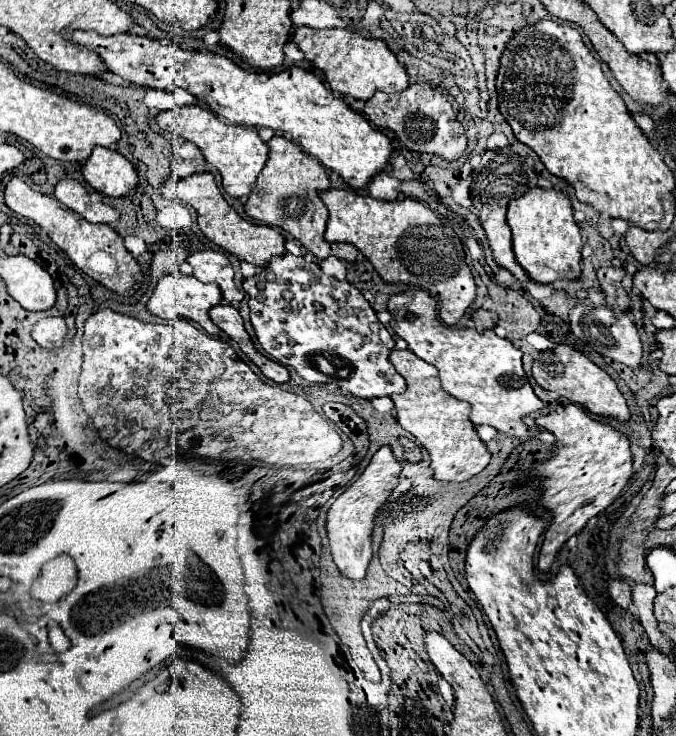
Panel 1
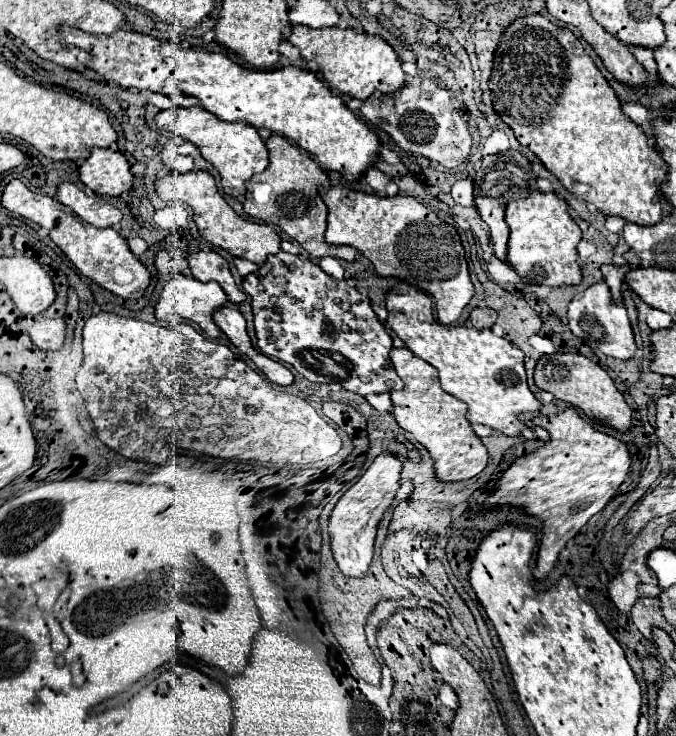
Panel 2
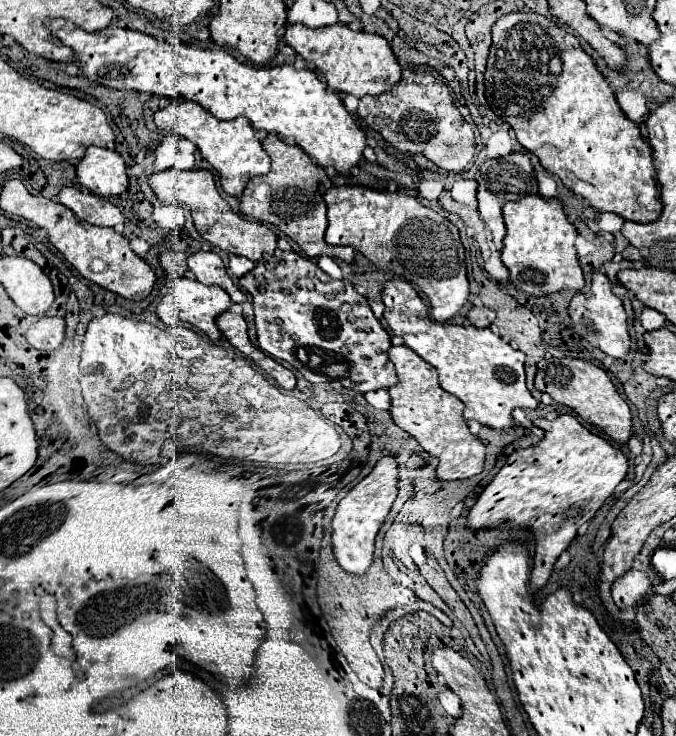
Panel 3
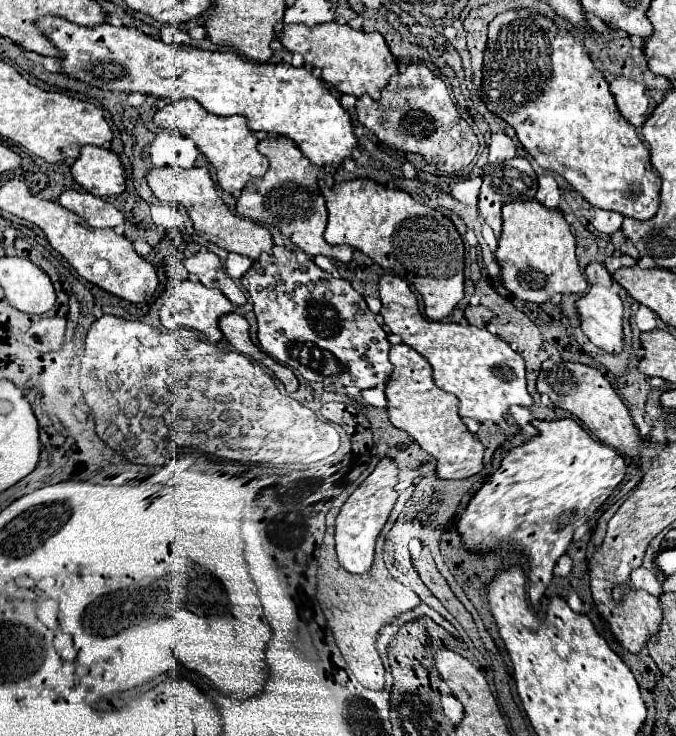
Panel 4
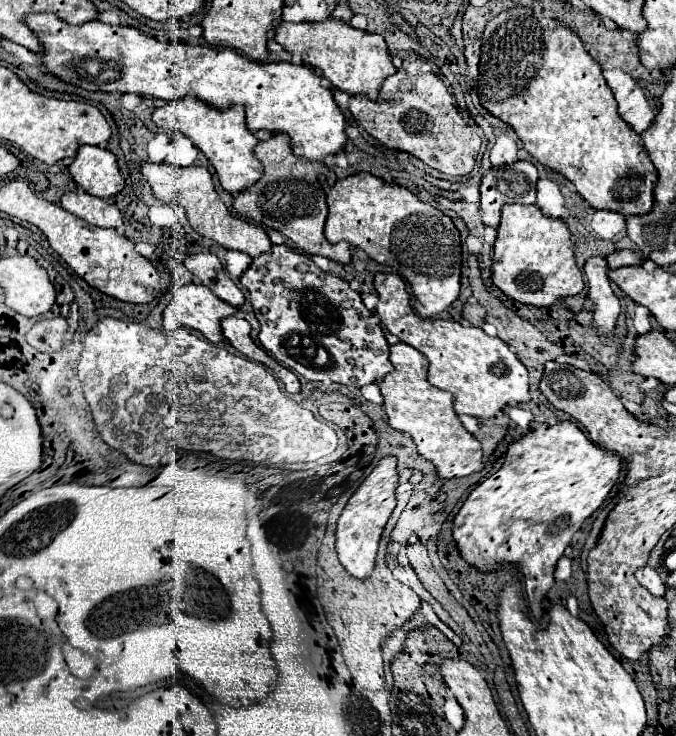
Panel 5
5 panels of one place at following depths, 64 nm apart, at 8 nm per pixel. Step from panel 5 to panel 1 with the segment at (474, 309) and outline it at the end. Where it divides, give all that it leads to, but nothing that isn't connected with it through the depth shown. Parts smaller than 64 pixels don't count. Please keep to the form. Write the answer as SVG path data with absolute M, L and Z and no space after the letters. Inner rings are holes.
M476 310L476 312L472 314L472 320L474 320L474 324L476 324L476 330L478 330L478 332L484 332L484 330L496 326L498 316L496 316L494 312L488 312L488 310Z

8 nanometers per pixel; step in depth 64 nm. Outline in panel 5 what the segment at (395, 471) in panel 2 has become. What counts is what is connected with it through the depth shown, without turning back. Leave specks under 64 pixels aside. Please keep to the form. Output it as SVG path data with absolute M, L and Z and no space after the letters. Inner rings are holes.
M386 456L378 462L378 466L364 478L364 482L358 486L358 490L348 500L346 508L342 510L336 526L336 552L340 564L356 578L364 578L374 568L376 548L380 534L396 506L394 490L398 486L398 472L396 472L396 458Z

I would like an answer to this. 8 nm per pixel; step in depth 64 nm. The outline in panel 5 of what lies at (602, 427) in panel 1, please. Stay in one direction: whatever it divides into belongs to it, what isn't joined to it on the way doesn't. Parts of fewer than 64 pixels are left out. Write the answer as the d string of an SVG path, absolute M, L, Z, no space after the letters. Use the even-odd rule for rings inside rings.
M558 422L554 426L548 424L530 424L532 432L520 438L518 442L510 444L506 452L506 460L502 468L486 478L482 484L478 484L462 508L458 510L452 526L452 536L460 548L462 558L480 568L480 570L492 570L496 564L514 562L522 570L522 582L526 586L528 606L538 620L542 614L540 602L554 584L554 568L556 562L562 558L566 546L570 544L574 532L582 526L582 522L594 514L602 502L608 498L612 486L620 478L622 460L618 454L608 452L594 444L574 422Z

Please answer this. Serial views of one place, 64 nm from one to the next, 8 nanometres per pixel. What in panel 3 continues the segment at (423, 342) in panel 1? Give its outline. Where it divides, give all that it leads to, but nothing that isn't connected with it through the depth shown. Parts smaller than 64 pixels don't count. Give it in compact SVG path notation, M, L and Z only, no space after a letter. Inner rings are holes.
M400 278L386 282L382 302L386 306L384 320L392 334L400 336L408 348L438 370L440 386L464 402L466 420L478 420L484 426L508 432L516 426L512 418L514 406L538 408L536 398L526 388L524 352L514 350L490 328L478 330L474 326L440 324L432 320L428 304L408 282Z

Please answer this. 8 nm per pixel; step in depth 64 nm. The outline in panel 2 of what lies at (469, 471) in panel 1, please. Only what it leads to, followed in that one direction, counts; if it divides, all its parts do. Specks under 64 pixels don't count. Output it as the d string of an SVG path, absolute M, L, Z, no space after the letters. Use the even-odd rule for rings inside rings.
M392 348L390 360L398 376L404 380L402 392L390 392L394 404L392 414L396 422L430 452L436 478L442 482L458 482L480 474L488 464L488 450L466 420L466 404L444 392L440 388L436 368L408 348Z

